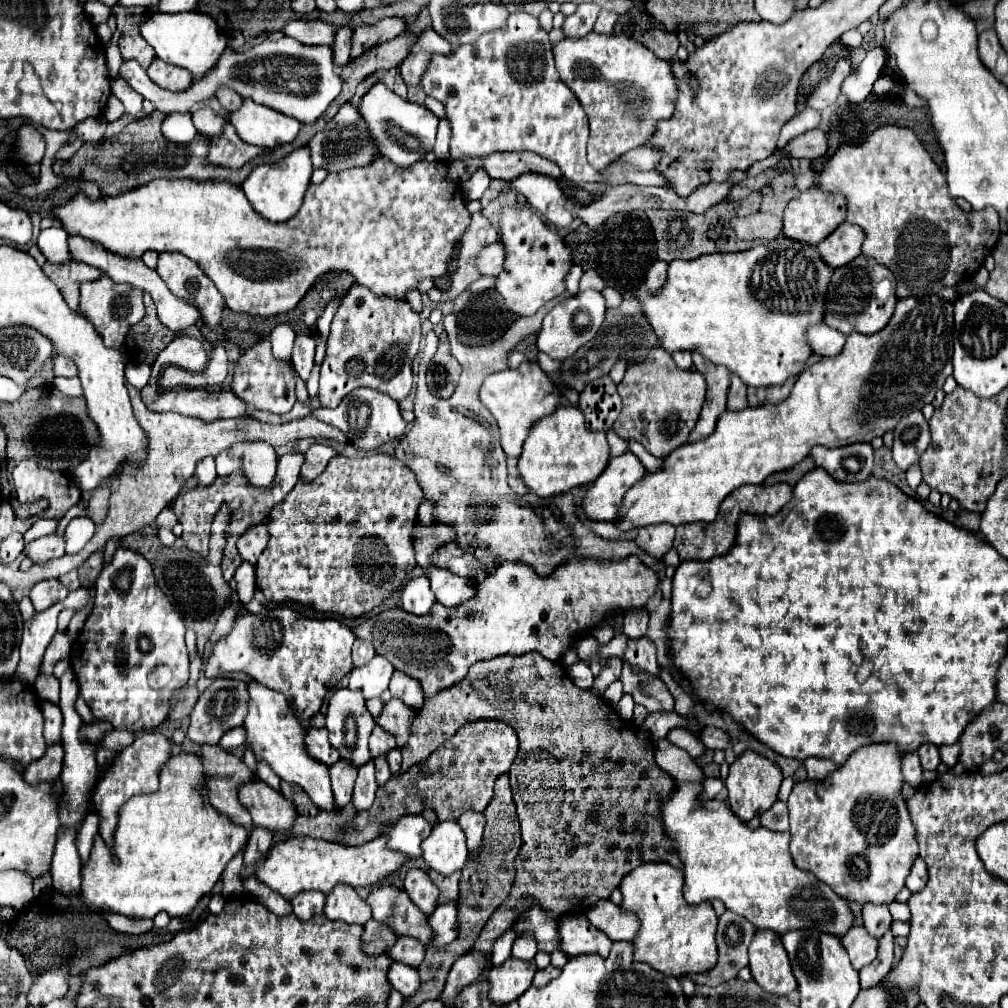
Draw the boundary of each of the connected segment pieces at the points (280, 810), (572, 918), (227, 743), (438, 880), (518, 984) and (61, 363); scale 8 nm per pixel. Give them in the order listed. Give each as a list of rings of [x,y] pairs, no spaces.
[[[263,781],[243,785],[241,803],[249,809],[255,827],[265,827],[275,833],[291,831],[295,819],[299,817],[293,801]]]
[[[567,915],[561,923],[561,941],[569,957],[581,953],[609,955],[615,941],[611,941],[601,929],[593,927],[585,915]]]
[[[243,726],[226,732],[220,739],[219,745],[225,750],[232,750],[245,743],[246,731]]]
[[[429,871],[429,877],[431,881],[441,889],[441,895],[439,895],[439,905],[441,903],[449,903],[449,901],[457,901],[459,897],[459,877],[461,873],[453,873],[453,875],[441,875],[437,871]]]
[[[507,959],[499,967],[491,967],[487,973],[489,981],[489,1001],[497,1005],[505,1005],[515,1001],[523,995],[525,989],[531,987],[533,975],[537,971],[537,965],[533,961],[519,961],[519,959]]]
[[[55,355],[53,359],[53,373],[55,375],[63,375],[63,377],[75,377],[77,375],[77,367],[69,357],[63,355]]]

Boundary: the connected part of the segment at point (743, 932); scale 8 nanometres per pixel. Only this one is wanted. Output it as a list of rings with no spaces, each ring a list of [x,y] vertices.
[[[725,911],[719,917],[719,929],[717,929],[719,961],[707,973],[707,977],[699,973],[699,975],[691,975],[691,979],[697,985],[711,985],[711,987],[735,979],[739,969],[743,969],[749,963],[747,947],[753,935],[755,935],[755,927],[745,917],[735,915],[733,911]]]

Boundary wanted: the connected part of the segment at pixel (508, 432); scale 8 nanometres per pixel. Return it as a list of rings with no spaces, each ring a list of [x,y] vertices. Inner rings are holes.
[[[525,361],[517,369],[505,369],[505,371],[489,375],[481,385],[479,399],[491,411],[491,415],[495,417],[495,421],[499,425],[503,451],[509,457],[519,457],[523,441],[529,433],[529,427],[537,419],[543,419],[543,417],[551,415],[551,411],[555,411],[561,405],[563,395],[557,389],[557,385],[551,381],[549,373],[545,373],[539,367],[539,363]]]

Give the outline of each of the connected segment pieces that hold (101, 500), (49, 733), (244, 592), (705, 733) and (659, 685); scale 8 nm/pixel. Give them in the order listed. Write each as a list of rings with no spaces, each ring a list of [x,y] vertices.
[[[97,487],[89,499],[89,515],[95,523],[101,523],[107,515],[107,499],[109,499],[109,489],[107,487]]]
[[[45,701],[43,703],[43,717],[45,717],[45,739],[47,745],[61,743],[61,729],[63,729],[63,713],[59,705]]]
[[[241,563],[241,567],[235,573],[235,581],[237,581],[237,593],[239,593],[239,601],[241,603],[249,603],[255,595],[255,565],[251,563]]]
[[[705,727],[701,731],[701,739],[709,749],[727,749],[731,745],[731,737],[717,727]]]
[[[625,663],[621,681],[623,681],[623,691],[631,693],[635,703],[647,707],[649,713],[675,711],[675,697],[669,693],[667,685],[659,675],[651,675],[641,669],[633,671],[633,667]]]

